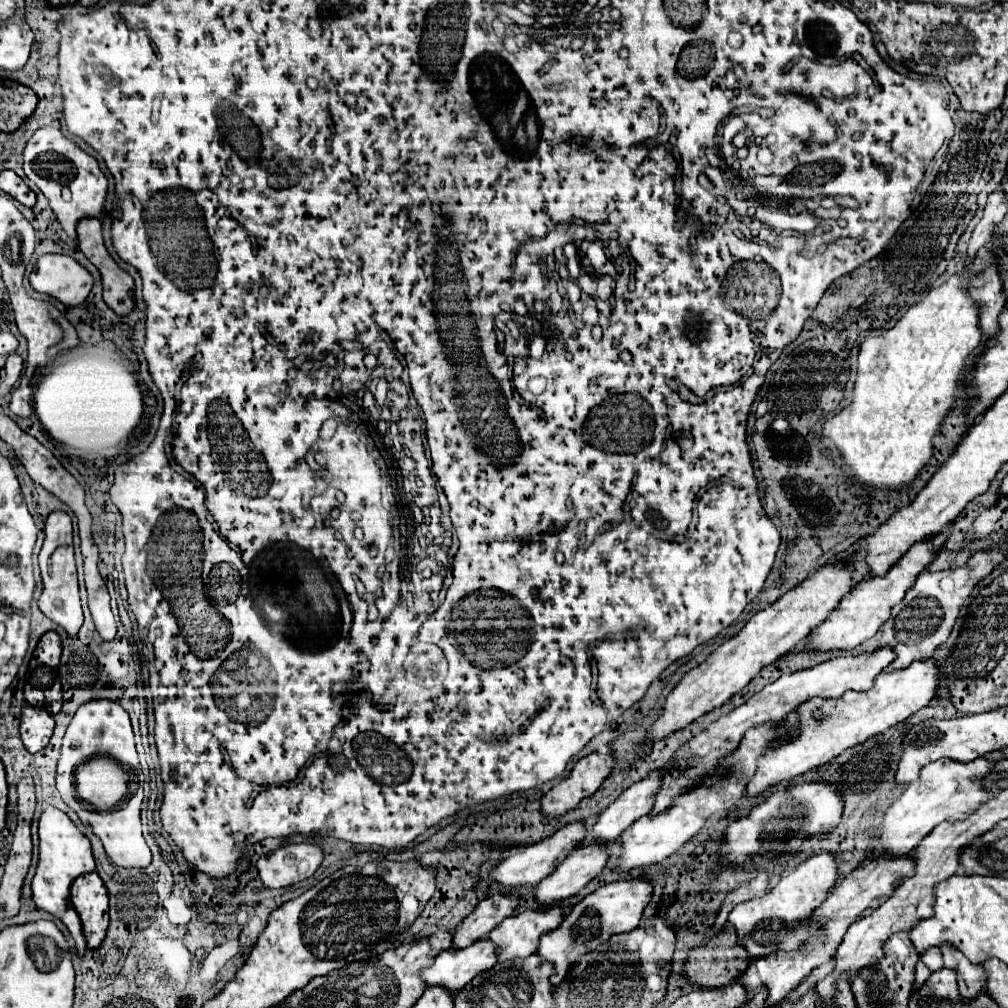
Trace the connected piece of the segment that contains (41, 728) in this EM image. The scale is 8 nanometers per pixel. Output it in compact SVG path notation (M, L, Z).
M25 705L21 713L21 741L29 753L37 753L47 747L55 721L53 715L41 707Z

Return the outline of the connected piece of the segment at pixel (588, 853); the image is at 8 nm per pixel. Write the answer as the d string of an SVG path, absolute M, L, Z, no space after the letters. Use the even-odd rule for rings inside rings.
M593 843L571 851L555 873L535 885L535 899L541 905L549 905L577 895L591 879L601 875L607 859L609 851L605 843Z

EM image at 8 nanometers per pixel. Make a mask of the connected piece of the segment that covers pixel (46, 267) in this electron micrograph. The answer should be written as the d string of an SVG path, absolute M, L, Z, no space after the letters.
M67 255L39 257L29 281L35 291L51 295L67 307L81 305L93 287L89 271Z

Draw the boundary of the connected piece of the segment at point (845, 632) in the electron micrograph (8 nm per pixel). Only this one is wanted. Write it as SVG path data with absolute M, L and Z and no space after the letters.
M927 539L927 543L915 543L915 547L911 547L911 551L907 551L907 555L903 555L899 559L899 563L895 563L895 567L891 567L891 571L887 571L887 575L883 575L879 579L861 581L857 587L851 589L849 595L843 597L843 601L829 615L829 619L813 629L813 633L807 639L807 645L815 647L819 651L853 649L853 647L865 643L867 639L875 637L875 633L881 629L881 625L891 617L893 605L897 605L903 599L903 595L907 593L907 589L911 589L915 585L915 579L919 577L919 573L929 563L935 561L939 551L941 551L941 547L933 547L933 539Z

